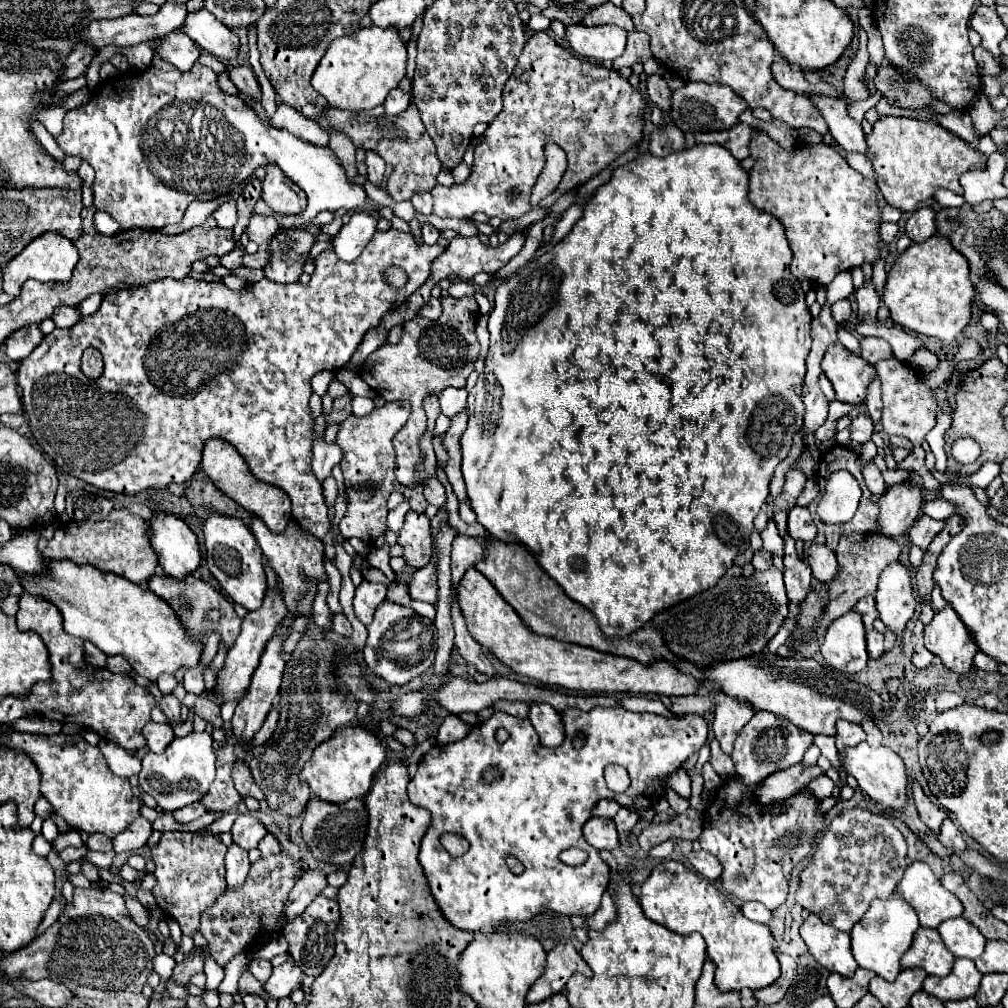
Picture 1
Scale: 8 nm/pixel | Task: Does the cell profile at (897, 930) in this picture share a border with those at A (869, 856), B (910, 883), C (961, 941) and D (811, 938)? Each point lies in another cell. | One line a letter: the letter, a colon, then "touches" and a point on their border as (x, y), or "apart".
A: touches (869, 907)
B: touches (911, 906)
C: apart
D: touches (851, 950)

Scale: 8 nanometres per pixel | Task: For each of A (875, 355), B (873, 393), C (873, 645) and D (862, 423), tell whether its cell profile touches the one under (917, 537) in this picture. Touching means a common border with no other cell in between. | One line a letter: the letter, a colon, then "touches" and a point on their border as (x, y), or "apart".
A: apart
B: apart
C: apart
D: apart

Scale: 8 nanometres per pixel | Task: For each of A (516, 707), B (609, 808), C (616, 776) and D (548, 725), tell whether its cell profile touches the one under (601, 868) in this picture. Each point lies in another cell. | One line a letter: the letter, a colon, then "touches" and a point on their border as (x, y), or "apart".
A: touches (510, 714)
B: touches (608, 799)
C: touches (605, 779)
D: touches (538, 732)

